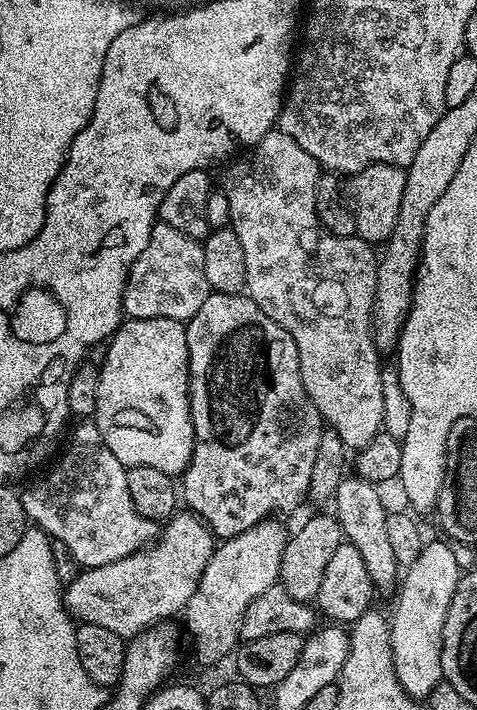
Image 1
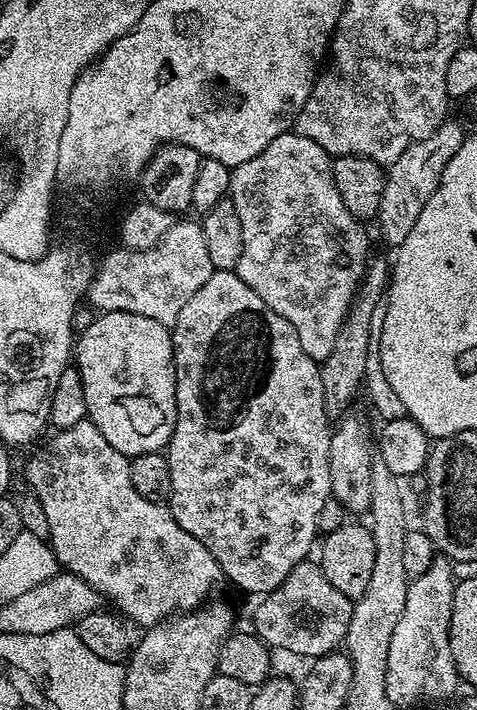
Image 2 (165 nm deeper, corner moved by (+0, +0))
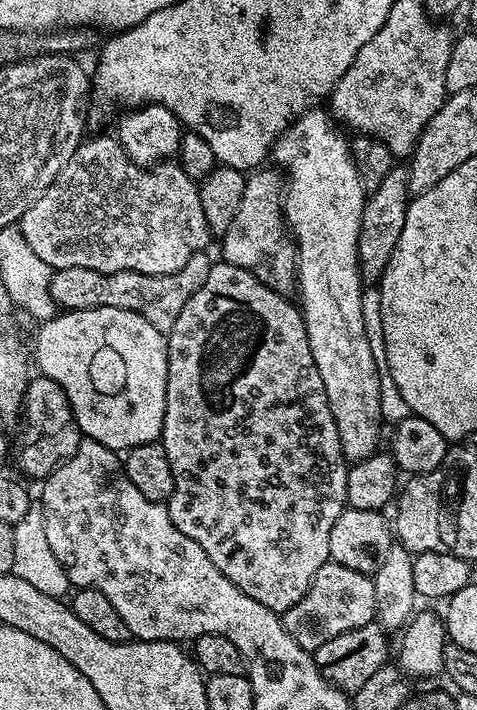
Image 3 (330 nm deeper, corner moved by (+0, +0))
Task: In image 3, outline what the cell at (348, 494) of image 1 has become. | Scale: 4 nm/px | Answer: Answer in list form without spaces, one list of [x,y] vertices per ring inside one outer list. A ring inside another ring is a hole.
[[[317,106],[293,120],[272,145],[270,156],[286,177],[282,211],[296,245],[298,307],[304,316],[310,354],[314,354],[322,386],[326,386],[344,459],[355,462],[376,455],[382,429],[380,372],[370,351],[370,338],[366,338],[366,322],[362,322],[358,230],[366,185],[352,161],[349,137],[343,136],[337,121],[322,109]]]

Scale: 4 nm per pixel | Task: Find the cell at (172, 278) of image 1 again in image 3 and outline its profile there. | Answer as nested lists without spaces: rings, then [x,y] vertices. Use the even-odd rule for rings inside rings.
[[[204,252],[194,254],[182,270],[174,270],[174,274],[138,274],[130,270],[121,272],[99,272],[86,270],[82,266],[73,268],[57,268],[53,271],[48,294],[52,301],[64,310],[86,310],[98,306],[114,306],[118,310],[134,310],[134,314],[142,314],[154,330],[167,333],[178,322],[178,314],[182,314],[182,306],[194,298],[194,294],[206,282],[206,274],[210,274],[213,261],[207,260]]]

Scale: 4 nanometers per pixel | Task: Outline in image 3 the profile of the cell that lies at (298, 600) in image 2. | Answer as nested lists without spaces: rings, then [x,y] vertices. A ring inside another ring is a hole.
[[[331,562],[324,564],[318,574],[314,574],[314,582],[310,582],[306,594],[302,594],[301,600],[294,602],[290,610],[282,613],[282,619],[286,634],[290,634],[298,646],[314,654],[318,646],[330,642],[330,638],[338,638],[338,634],[346,634],[346,630],[358,630],[358,626],[366,626],[376,620],[372,576],[350,570],[350,566]]]

